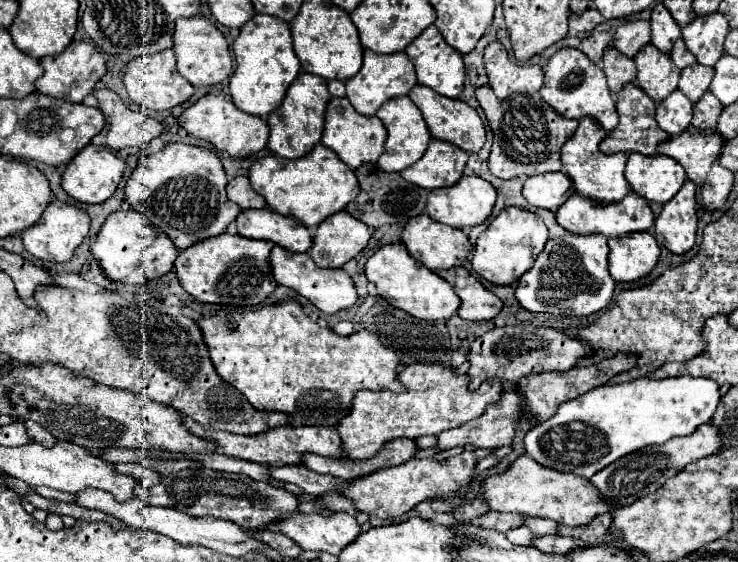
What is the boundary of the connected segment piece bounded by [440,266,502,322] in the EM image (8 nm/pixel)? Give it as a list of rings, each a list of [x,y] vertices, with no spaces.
[[[456,266],[452,270],[440,272],[440,276],[454,286],[454,292],[460,296],[462,304],[458,308],[458,316],[472,322],[494,320],[502,310],[502,300],[486,290],[464,266]]]

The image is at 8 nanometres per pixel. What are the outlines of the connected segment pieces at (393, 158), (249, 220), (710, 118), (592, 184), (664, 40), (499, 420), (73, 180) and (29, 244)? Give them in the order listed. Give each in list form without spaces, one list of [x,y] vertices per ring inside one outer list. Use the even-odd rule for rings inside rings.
[[[398,96],[398,98],[392,98],[392,100],[384,102],[380,106],[380,110],[376,112],[376,116],[382,120],[382,124],[388,130],[388,140],[384,144],[384,152],[382,152],[382,156],[378,160],[382,170],[386,170],[386,172],[402,172],[404,168],[412,166],[416,160],[422,158],[422,154],[426,152],[428,142],[430,142],[432,136],[428,132],[428,126],[424,122],[420,110],[416,108],[416,104],[408,96]]]
[[[268,208],[242,210],[236,218],[238,234],[254,240],[270,240],[290,252],[308,252],[312,236],[306,226],[300,226],[294,218],[284,218]]]
[[[706,92],[696,104],[694,104],[694,118],[692,126],[698,130],[714,130],[722,112],[722,104],[718,98],[714,98],[712,92]]]
[[[582,118],[578,130],[574,136],[562,146],[562,164],[570,180],[574,182],[574,190],[590,200],[612,204],[620,202],[632,188],[628,180],[624,178],[624,166],[626,166],[626,154],[602,154],[598,144],[606,136],[606,130],[592,118]]]
[[[656,4],[652,10],[652,40],[660,52],[670,54],[674,42],[680,38],[680,26],[676,26],[676,20],[670,16],[670,12],[664,8],[664,4]]]
[[[506,390],[504,392],[504,402],[500,402],[500,406],[488,406],[488,410],[480,418],[456,428],[456,430],[446,430],[444,434],[438,436],[438,446],[436,448],[446,452],[446,450],[452,450],[452,448],[464,448],[466,444],[472,446],[472,448],[510,446],[512,438],[516,434],[516,422],[522,416],[522,408],[524,408],[524,404],[522,404],[520,392],[518,390]]]
[[[88,144],[84,150],[80,150],[80,154],[76,154],[76,158],[72,158],[72,162],[66,166],[66,170],[64,170],[64,174],[62,174],[62,188],[64,188],[64,192],[66,192],[70,198],[74,198],[74,200],[78,200],[78,202],[100,204],[100,202],[106,202],[106,200],[114,194],[114,190],[116,190],[116,186],[118,186],[118,182],[120,182],[120,178],[122,178],[122,174],[124,174],[124,168],[126,168],[126,166],[124,166],[124,160],[120,158],[118,152]]]
[[[54,200],[44,210],[42,218],[32,228],[22,232],[22,242],[24,242],[24,250],[34,258],[48,260],[48,262],[66,262],[72,258],[74,250],[82,244],[82,240],[88,236],[88,230],[90,230],[90,218],[84,210]]]

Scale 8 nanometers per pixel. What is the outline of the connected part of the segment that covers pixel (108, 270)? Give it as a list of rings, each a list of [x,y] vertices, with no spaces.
[[[134,210],[112,212],[102,224],[90,252],[110,280],[134,286],[168,274],[174,268],[174,260],[178,256],[178,250],[170,238],[166,238],[160,228],[152,226]]]

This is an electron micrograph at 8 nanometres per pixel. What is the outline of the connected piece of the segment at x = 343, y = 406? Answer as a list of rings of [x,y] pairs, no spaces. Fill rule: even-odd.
[[[296,300],[200,318],[198,326],[202,326],[212,364],[220,378],[238,388],[256,410],[284,412],[292,416],[296,426],[338,426],[352,410],[352,400],[358,390],[404,390],[396,370],[400,358],[392,348],[386,348],[374,332],[358,330],[350,336],[338,336],[328,326],[310,320]]]

